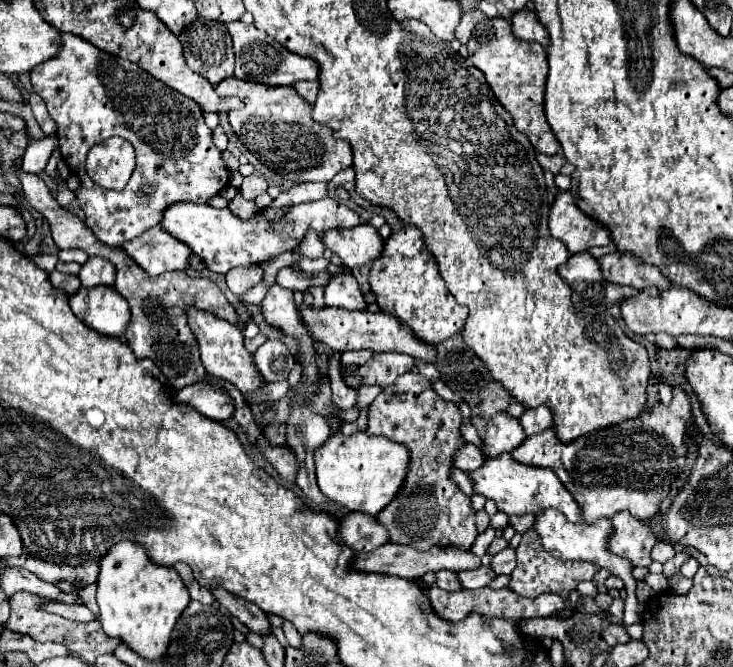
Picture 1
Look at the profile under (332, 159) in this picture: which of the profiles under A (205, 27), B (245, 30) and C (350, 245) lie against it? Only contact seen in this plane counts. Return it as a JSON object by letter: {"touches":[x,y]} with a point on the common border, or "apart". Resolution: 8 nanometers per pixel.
{"A":{"touches":[224,80]},"B":{"touches":[260,83]},"C":"apart"}

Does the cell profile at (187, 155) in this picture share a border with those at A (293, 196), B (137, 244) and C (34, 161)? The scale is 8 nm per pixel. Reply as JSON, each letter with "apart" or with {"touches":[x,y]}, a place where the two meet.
{"A":"apart","B":{"touches":[140,234]},"C":{"touches":[57,140]}}

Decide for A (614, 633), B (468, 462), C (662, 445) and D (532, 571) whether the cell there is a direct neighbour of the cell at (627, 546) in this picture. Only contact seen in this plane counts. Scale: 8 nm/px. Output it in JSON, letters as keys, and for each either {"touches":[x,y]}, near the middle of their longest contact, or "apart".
{"A":"apart","B":"apart","C":{"touches":[630,513]},"D":"apart"}

